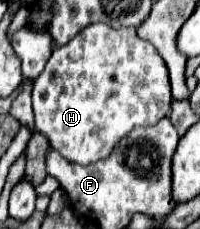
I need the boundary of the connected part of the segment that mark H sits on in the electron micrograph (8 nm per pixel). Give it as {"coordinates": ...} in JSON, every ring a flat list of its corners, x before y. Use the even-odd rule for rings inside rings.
{"coordinates":[[103,23,87,25,67,45,57,47,47,61,45,71,33,83,33,111,35,129,45,135,55,151,67,161,89,165,109,151,125,137,133,127,155,125,167,115,171,105,171,87,167,79,167,67,151,43,139,39,133,27,113,29]]}

